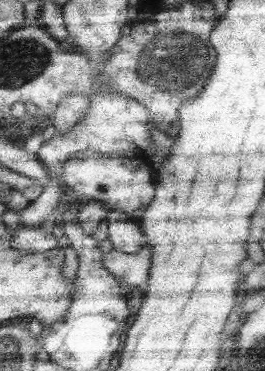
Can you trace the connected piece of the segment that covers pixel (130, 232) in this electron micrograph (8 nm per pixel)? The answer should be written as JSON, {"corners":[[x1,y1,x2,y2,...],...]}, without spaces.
{"corners":[[110,210,108,234,110,234,110,242,112,242,114,250,124,252,124,254,136,254,148,244,148,238,146,238,140,222,124,212]]}

